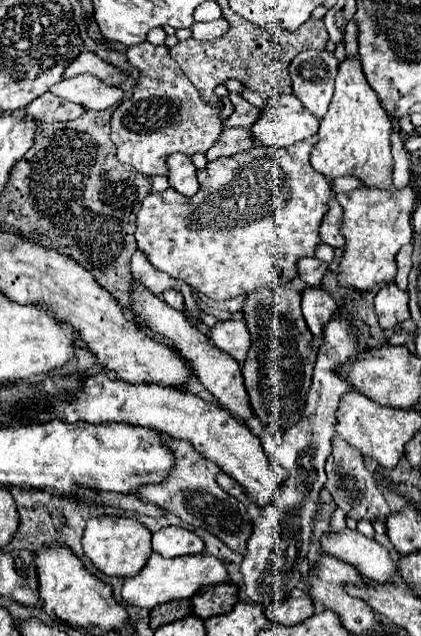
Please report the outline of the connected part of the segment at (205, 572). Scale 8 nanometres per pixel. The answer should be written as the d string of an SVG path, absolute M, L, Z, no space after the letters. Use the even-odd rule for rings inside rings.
M153 551L151 557L147 559L145 567L139 571L139 575L125 579L121 593L129 605L153 609L155 605L161 605L165 601L193 597L195 591L203 585L217 585L217 583L225 583L225 581L229 581L225 565L211 555L199 553L199 555L183 555L183 557L167 559Z

